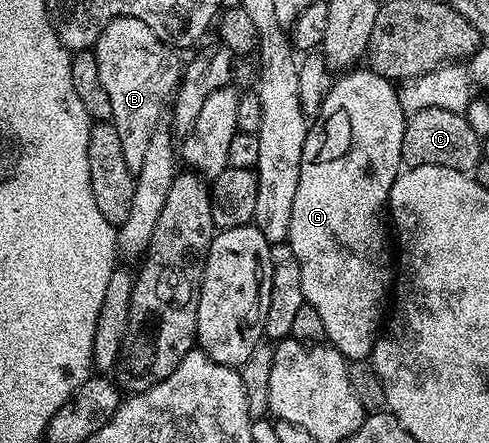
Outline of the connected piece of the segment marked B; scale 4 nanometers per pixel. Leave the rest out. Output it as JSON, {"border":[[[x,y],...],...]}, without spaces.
{"border":[[[117,18],[100,32],[93,47],[96,64],[100,64],[100,80],[108,100],[112,100],[112,121],[120,132],[120,145],[124,147],[124,164],[137,171],[152,140],[152,132],[159,129],[162,109],[167,109],[177,91],[184,62],[179,51],[168,46],[144,24],[135,18]]]}

